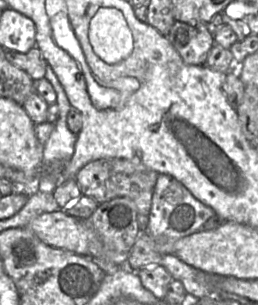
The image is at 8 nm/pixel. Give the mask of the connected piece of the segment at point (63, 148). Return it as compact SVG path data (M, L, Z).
M47 64L44 78L50 82L55 90L59 116L55 123L34 124L34 130L37 139L44 146L43 163L57 167L58 165L66 165L70 161L74 153L77 134L68 128L67 116L71 104L49 64Z

